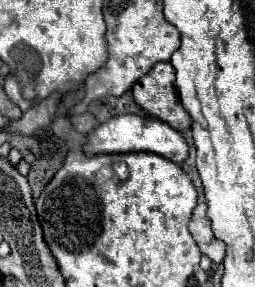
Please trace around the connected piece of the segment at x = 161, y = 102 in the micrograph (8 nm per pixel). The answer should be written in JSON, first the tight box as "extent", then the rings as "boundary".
{"extent":[134,63,190,133],"boundary":[[[156,63],[148,75],[142,75],[134,83],[134,101],[152,117],[168,123],[176,131],[184,133],[190,129],[190,115],[178,101],[174,87],[174,67],[170,63]]]}

